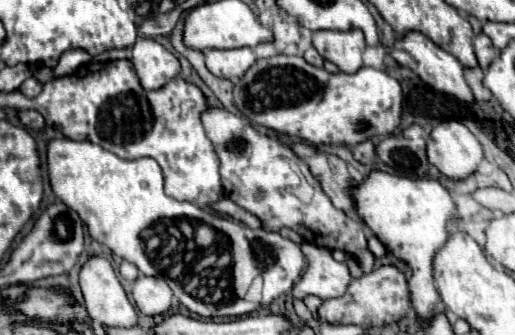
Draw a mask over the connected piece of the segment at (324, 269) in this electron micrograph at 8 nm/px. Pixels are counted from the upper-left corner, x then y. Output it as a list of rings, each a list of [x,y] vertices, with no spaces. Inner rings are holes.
[[[304,242],[302,252],[308,258],[308,266],[300,280],[292,288],[292,296],[304,300],[308,294],[330,300],[346,292],[350,284],[350,272],[344,262],[336,262],[326,248]]]

